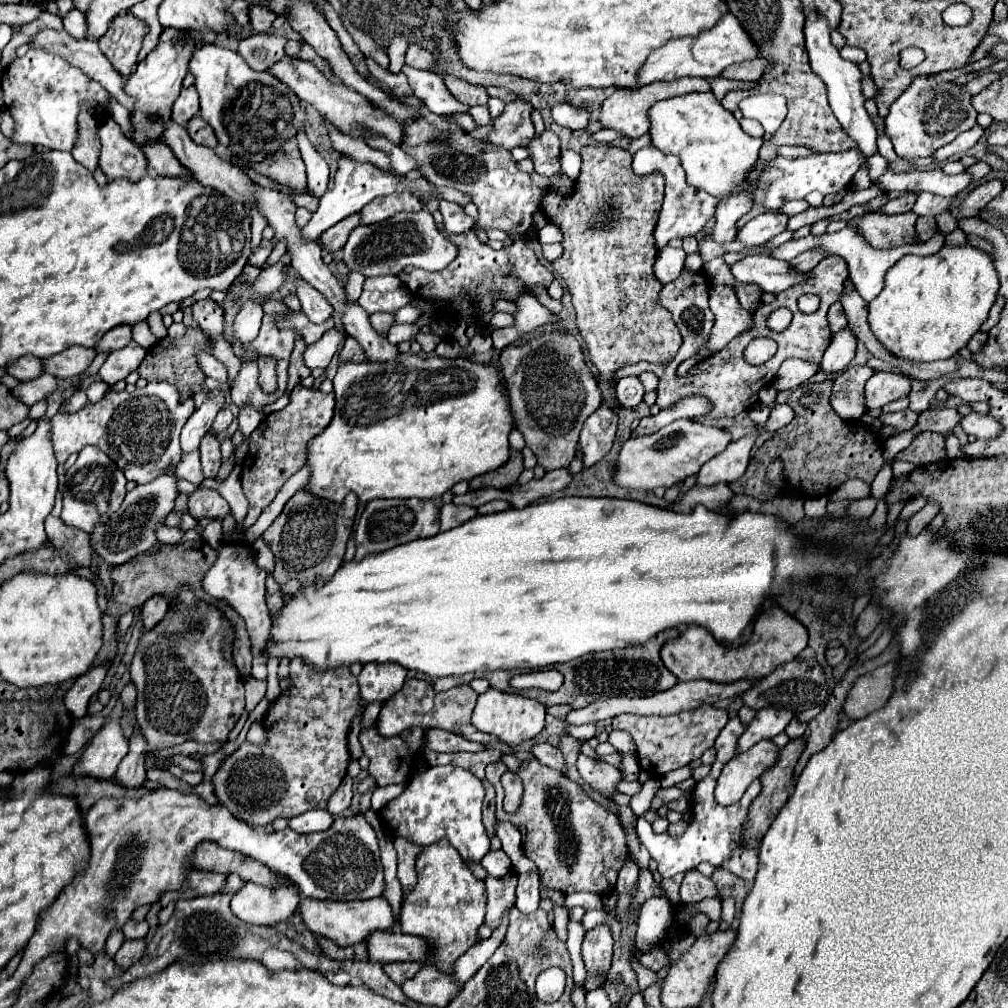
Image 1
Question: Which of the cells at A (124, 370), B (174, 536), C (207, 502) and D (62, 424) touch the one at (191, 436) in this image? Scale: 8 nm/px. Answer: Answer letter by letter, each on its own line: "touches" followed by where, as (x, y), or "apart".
A: apart
B: apart
C: apart
D: touches (180, 432)

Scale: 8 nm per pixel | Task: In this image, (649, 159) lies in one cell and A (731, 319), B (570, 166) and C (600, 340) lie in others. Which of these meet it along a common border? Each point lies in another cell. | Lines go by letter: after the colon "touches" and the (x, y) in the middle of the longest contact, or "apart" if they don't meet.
A: apart
B: apart
C: touches (662, 198)

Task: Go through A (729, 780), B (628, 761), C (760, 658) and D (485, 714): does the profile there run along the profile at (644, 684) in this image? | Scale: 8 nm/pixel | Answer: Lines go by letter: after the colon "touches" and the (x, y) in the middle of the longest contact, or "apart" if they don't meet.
A: apart
B: apart
C: touches (663, 661)
D: touches (532, 698)

